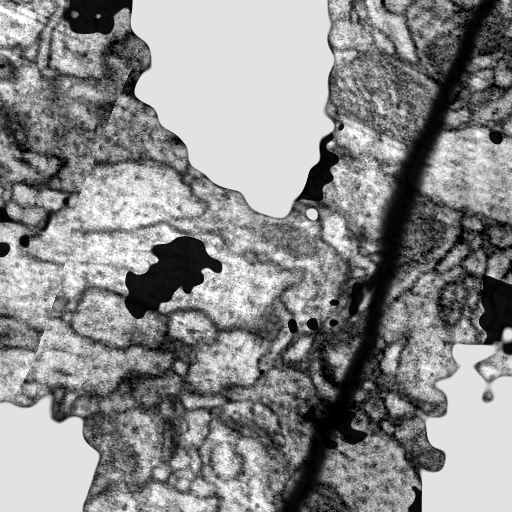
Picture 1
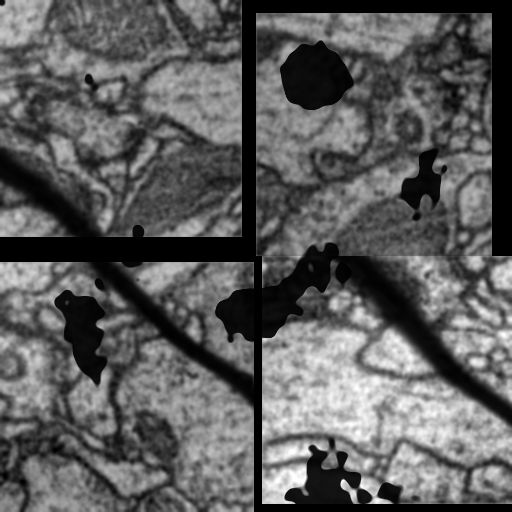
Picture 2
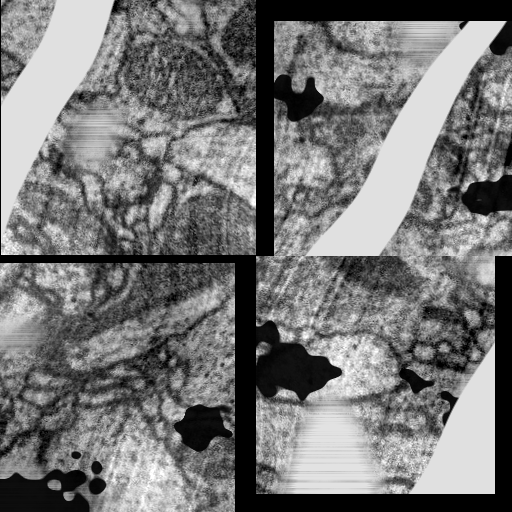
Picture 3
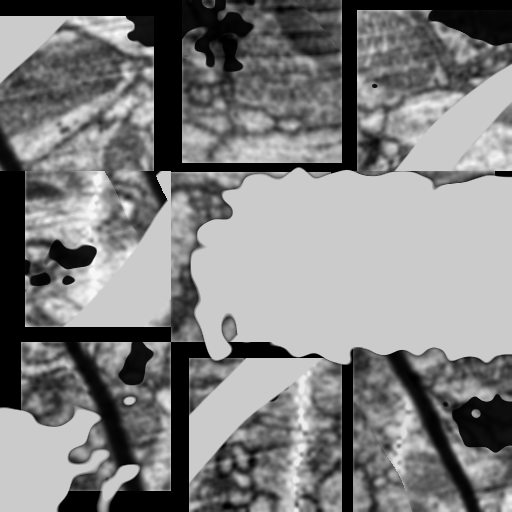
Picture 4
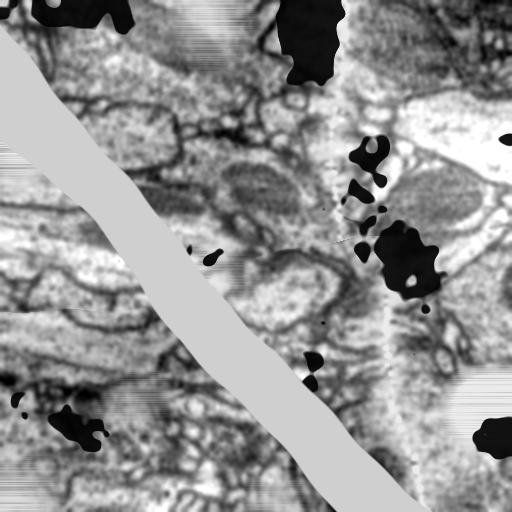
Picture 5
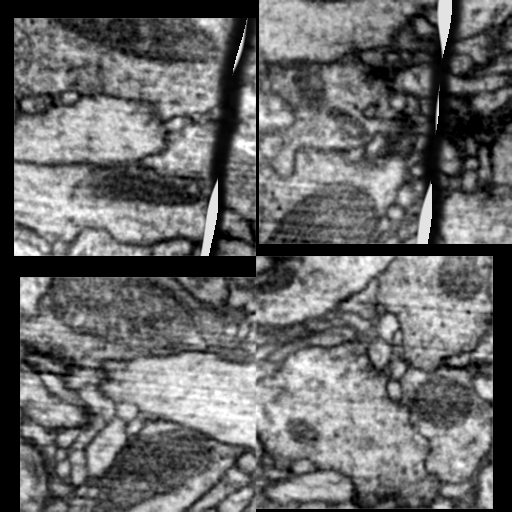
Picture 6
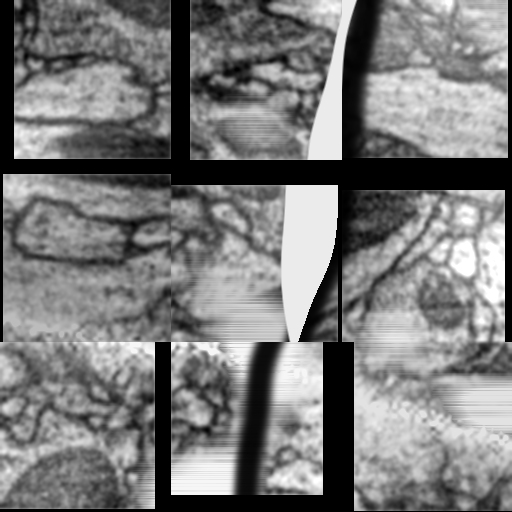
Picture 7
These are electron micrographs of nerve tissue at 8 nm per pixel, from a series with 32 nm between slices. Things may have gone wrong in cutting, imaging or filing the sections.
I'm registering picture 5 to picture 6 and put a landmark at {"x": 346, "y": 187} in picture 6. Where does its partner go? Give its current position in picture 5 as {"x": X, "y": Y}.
{"x": 123, "y": 511}

